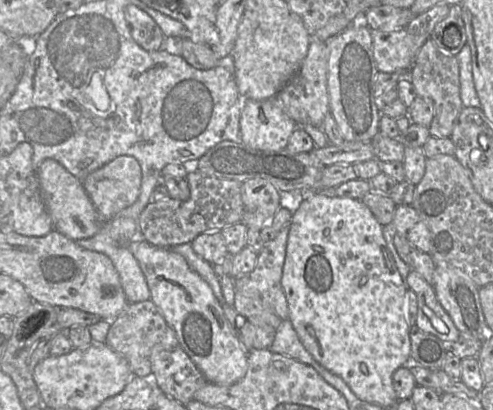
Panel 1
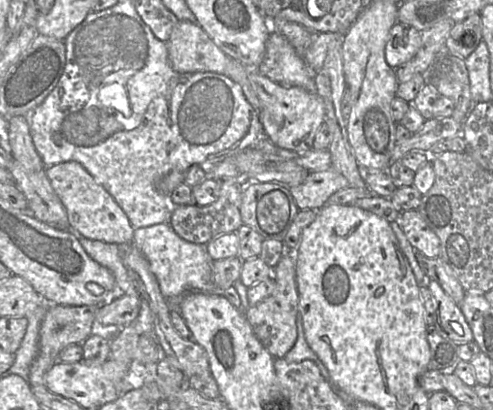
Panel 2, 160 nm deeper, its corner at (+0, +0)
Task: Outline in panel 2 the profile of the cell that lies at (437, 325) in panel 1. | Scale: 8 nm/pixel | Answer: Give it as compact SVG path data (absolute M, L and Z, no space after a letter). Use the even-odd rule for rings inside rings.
M433 279L427 286L439 303L439 323L447 337L456 343L473 341L472 330L459 304L450 297Z

